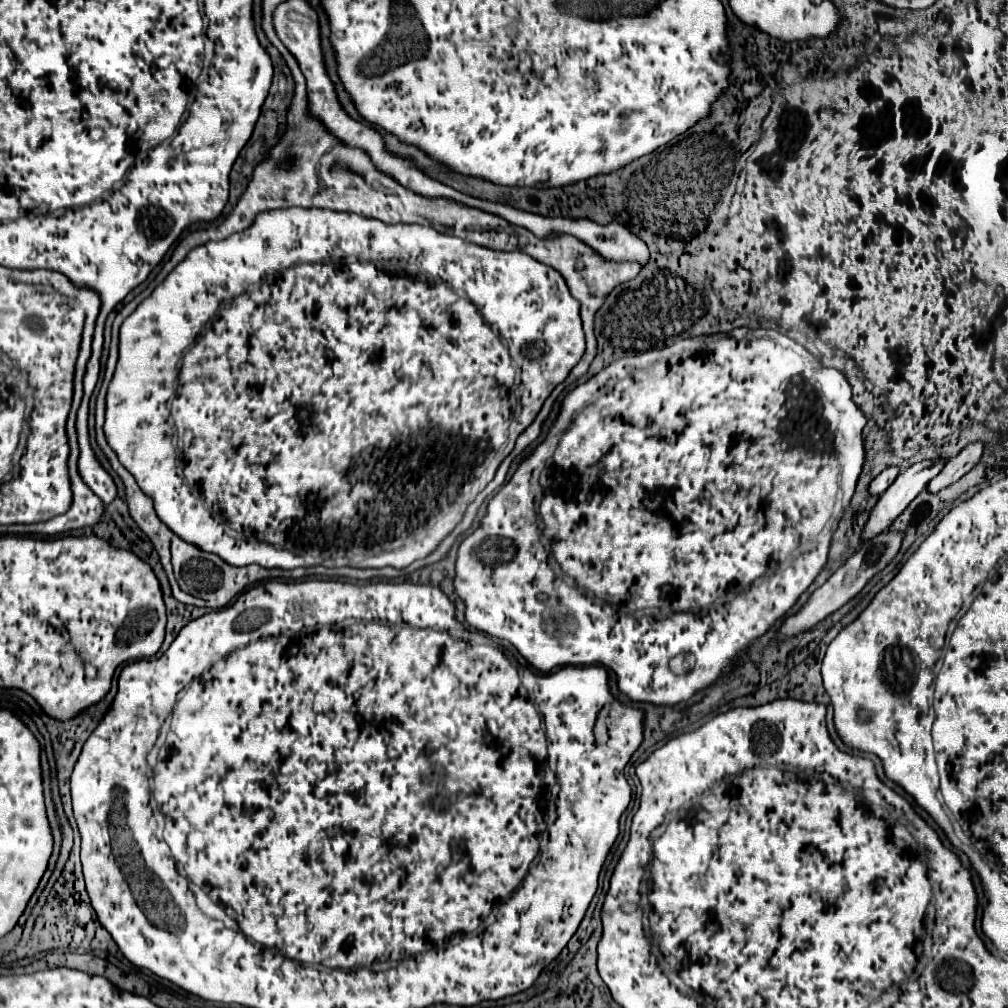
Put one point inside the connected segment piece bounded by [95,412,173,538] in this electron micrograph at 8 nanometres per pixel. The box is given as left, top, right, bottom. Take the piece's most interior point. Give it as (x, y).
(141, 508)

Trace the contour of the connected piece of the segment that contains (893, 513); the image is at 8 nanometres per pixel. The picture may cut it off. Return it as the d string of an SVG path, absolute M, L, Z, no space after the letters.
M923 460L907 468L897 476L897 480L881 494L877 506L871 512L869 522L865 524L863 540L869 540L881 532L881 528L889 528L891 522L907 508L907 504L927 488L929 480L935 478L947 460Z

